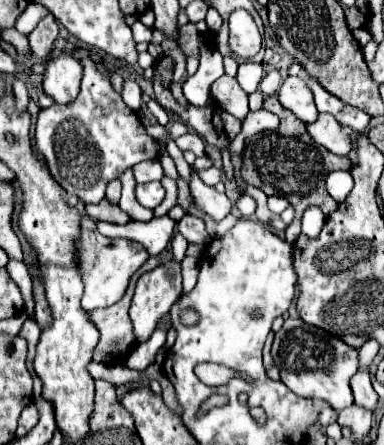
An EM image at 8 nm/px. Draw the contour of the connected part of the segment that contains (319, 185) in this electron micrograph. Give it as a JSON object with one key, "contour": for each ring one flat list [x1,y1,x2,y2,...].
{"contour":[[265,96,265,110,277,114,281,118,281,124,277,128,277,132,281,136,287,138,297,138,299,142,255,142,253,138,245,140,245,156,247,156,247,164,241,170,241,176,247,184,261,188,267,196,283,196,291,202,291,206,295,208,295,220,287,226,285,230,285,240,289,244,293,244,301,232,301,216,303,212,317,204,325,216,329,216,335,208,337,202,331,200,329,192,325,190,325,178,329,172,333,170,351,170,353,164,349,158,343,156,335,156,329,150,321,148,321,144,315,144,305,128,305,122,299,120,291,110,283,108,277,100,277,96]]}

